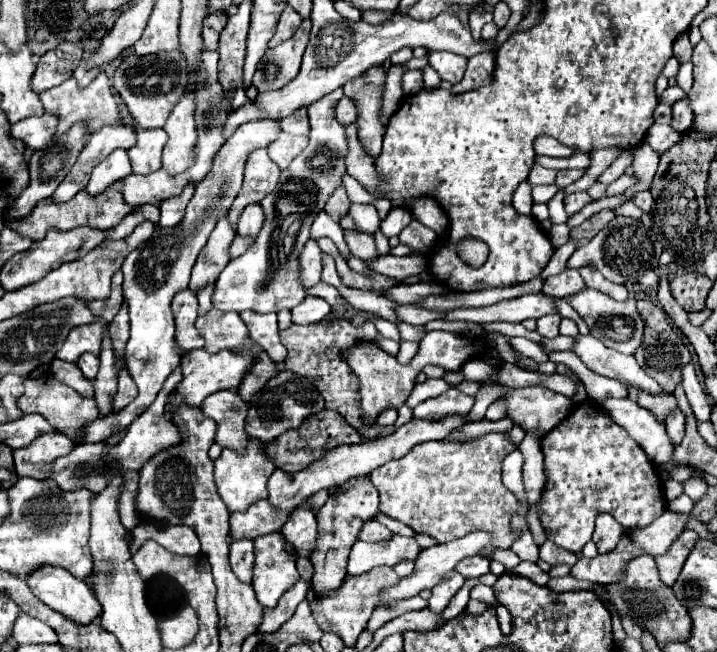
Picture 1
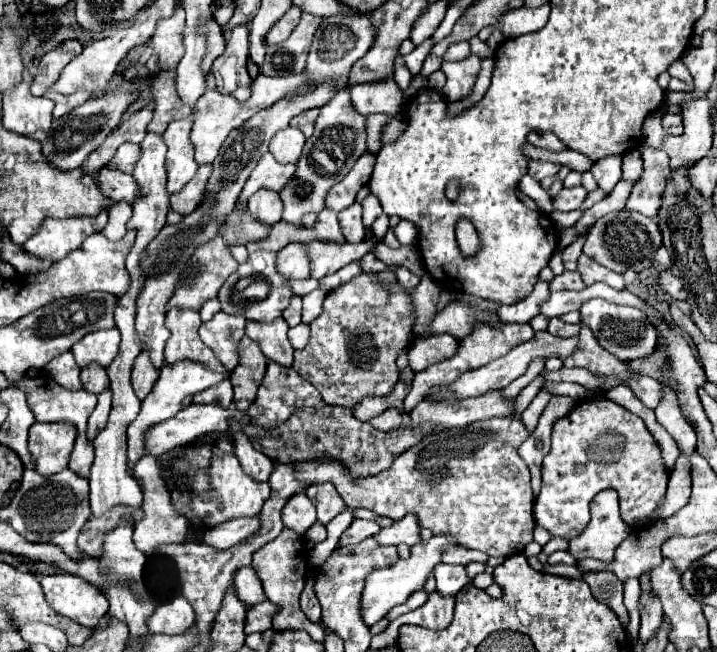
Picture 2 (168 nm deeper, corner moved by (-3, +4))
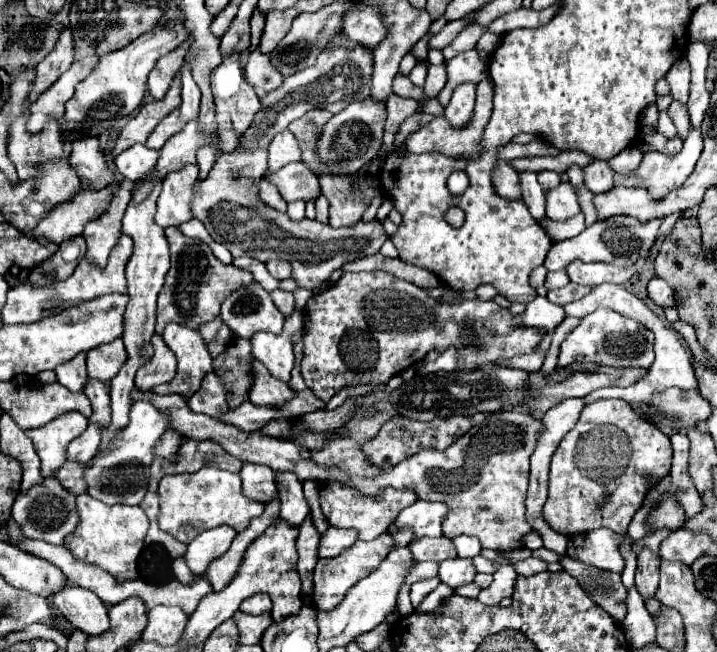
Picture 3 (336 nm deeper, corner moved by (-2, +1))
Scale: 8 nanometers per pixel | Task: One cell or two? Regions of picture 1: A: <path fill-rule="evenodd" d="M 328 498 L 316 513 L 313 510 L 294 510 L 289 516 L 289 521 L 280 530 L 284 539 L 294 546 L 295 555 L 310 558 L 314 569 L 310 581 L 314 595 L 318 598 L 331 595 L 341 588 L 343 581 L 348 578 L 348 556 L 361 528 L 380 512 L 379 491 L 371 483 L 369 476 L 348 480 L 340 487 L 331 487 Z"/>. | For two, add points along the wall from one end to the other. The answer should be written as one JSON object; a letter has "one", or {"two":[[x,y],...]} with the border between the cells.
{"A":{"two":[[316,513],[316,545],[310,553],[310,557]]}}

